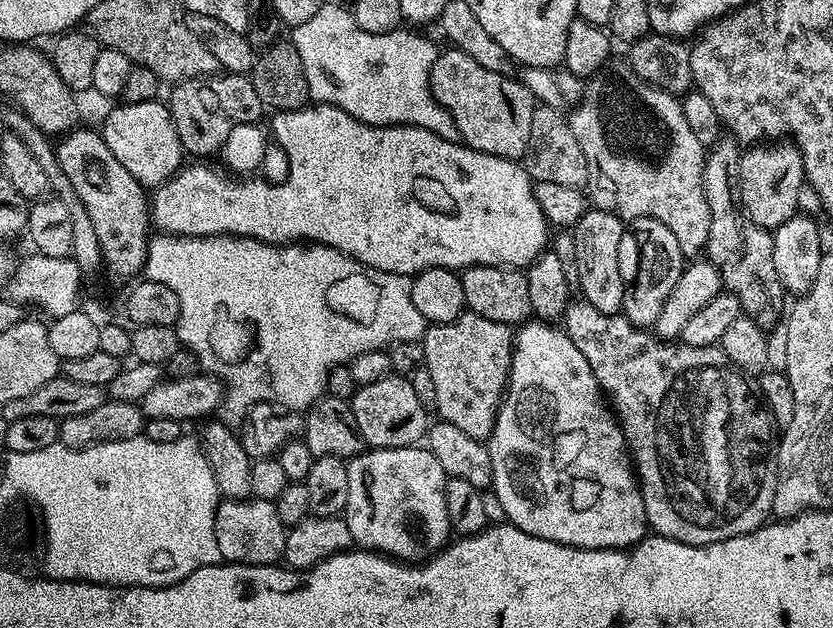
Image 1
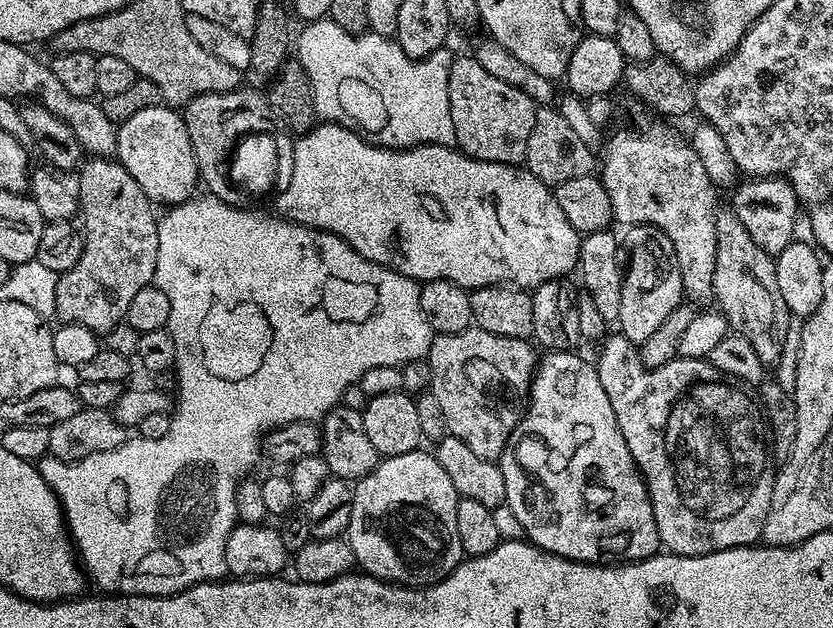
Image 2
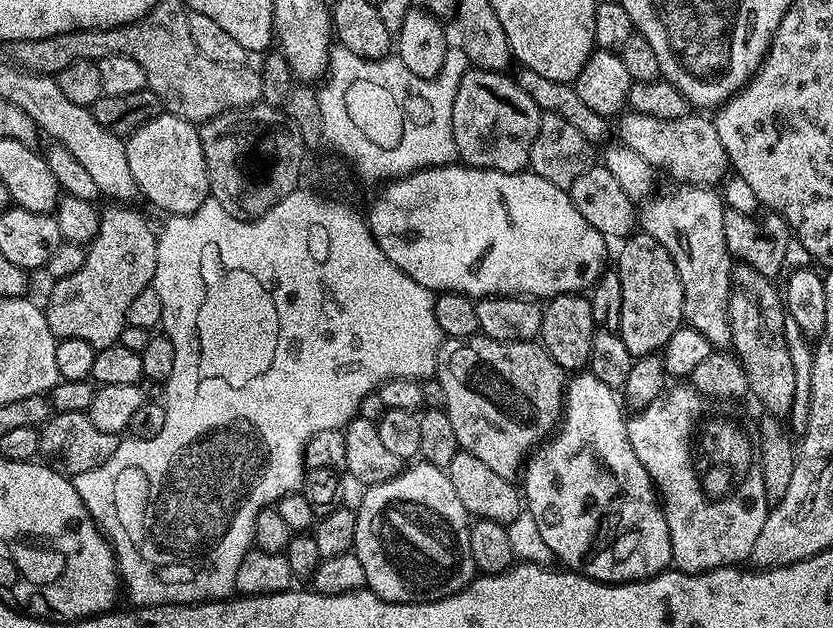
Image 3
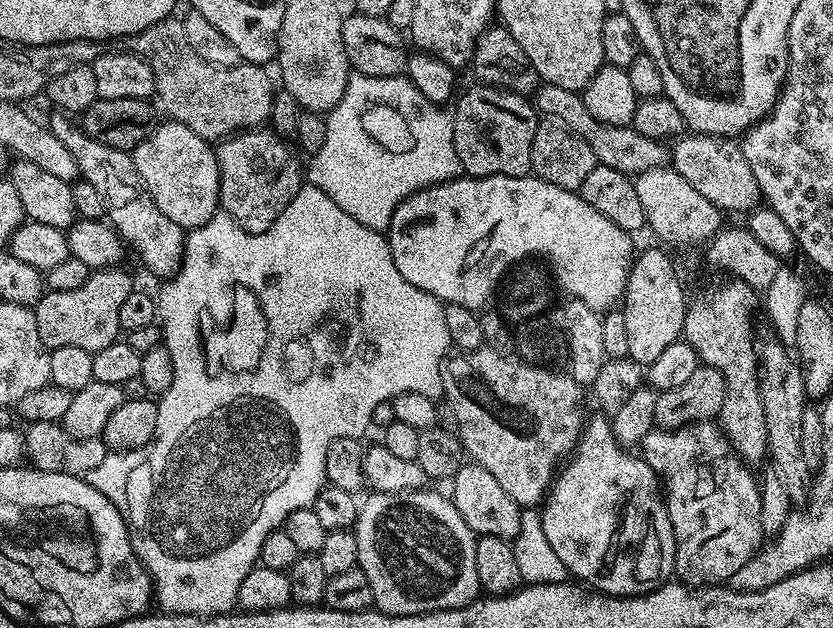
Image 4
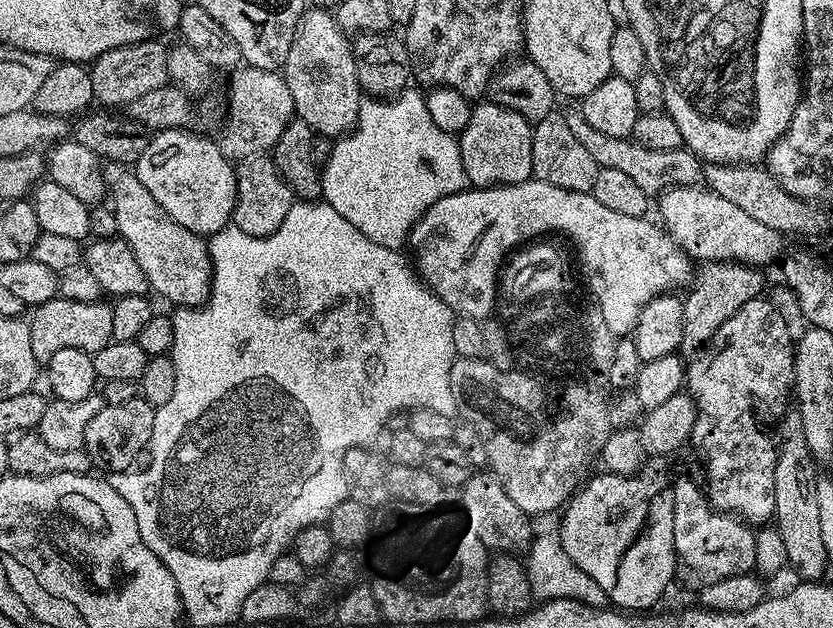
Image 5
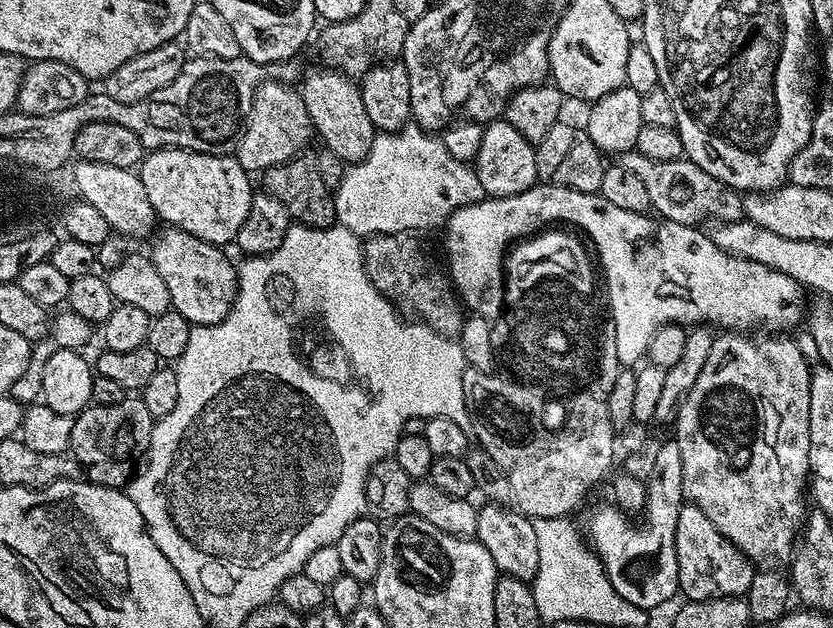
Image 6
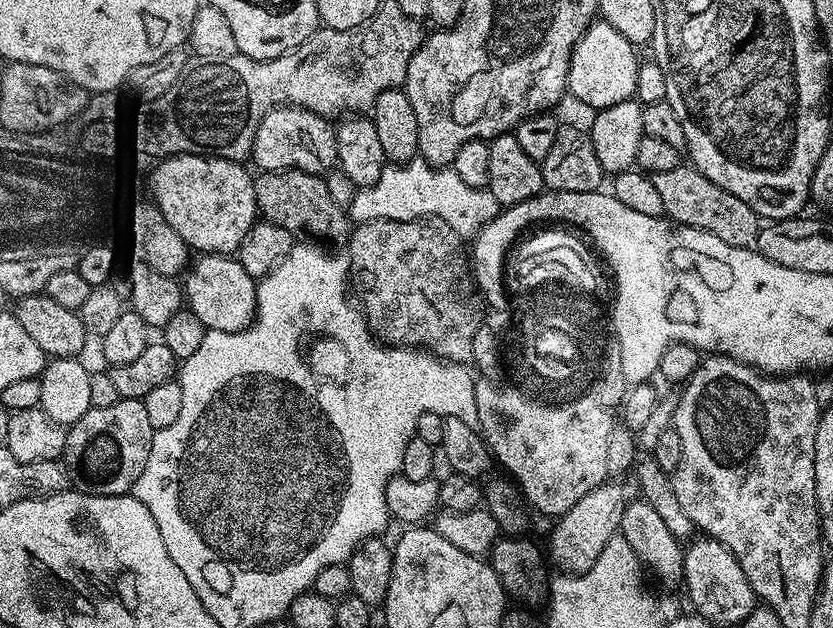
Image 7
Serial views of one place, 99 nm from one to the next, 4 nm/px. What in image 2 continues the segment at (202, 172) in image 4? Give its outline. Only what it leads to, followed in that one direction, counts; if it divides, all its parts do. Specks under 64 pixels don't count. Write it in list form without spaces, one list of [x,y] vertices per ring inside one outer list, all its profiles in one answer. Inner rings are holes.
[[[161,103],[158,106],[150,106],[150,110],[141,110],[139,114],[126,118],[126,122],[119,124],[116,129],[114,156],[130,174],[130,178],[134,178],[134,182],[138,182],[138,186],[142,186],[142,190],[153,205],[175,206],[183,204],[184,201],[192,199],[197,191],[200,171],[194,158],[194,146],[190,146],[190,134],[186,134],[184,117],[175,107],[165,106]]]

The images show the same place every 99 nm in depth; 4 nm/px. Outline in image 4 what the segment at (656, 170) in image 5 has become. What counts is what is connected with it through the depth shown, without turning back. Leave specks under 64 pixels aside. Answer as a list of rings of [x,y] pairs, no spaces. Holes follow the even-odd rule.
[[[541,83],[534,93],[534,107],[537,113],[560,120],[566,126],[570,126],[570,130],[574,130],[574,134],[578,134],[578,138],[584,139],[590,145],[590,150],[594,150],[597,164],[605,164],[614,170],[635,177],[646,170],[669,163],[669,149],[654,138],[646,138],[646,134],[638,134],[638,130],[634,130],[631,124],[610,126],[606,122],[598,122],[598,118],[594,118],[594,114],[590,114],[590,110],[586,110],[584,98],[580,92],[562,90],[562,86]]]

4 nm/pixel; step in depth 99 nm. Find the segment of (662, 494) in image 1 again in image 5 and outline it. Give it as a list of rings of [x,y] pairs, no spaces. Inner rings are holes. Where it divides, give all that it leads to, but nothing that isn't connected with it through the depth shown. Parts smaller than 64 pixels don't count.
[[[680,480],[671,485],[670,491],[674,498],[674,550],[676,551],[676,575],[688,588],[699,590],[711,586],[713,582],[722,582],[722,578],[734,578],[735,576],[749,575],[756,567],[756,551],[754,542],[756,532],[739,516],[722,512],[712,507],[705,489],[700,488],[692,480]]]

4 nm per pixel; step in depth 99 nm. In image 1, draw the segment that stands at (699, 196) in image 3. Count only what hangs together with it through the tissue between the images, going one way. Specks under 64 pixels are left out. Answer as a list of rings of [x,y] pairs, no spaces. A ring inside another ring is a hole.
[[[626,62],[605,64],[585,84],[588,85],[584,88],[584,97],[577,102],[567,121],[570,130],[574,130],[574,138],[578,138],[578,146],[582,146],[582,154],[586,154],[586,192],[591,203],[625,222],[654,218],[674,233],[686,258],[699,257],[707,249],[710,238],[710,205],[706,203],[704,189],[706,145],[698,142],[694,130],[690,130],[680,100],[669,92],[658,90],[658,86],[650,86],[650,82],[634,74]]]

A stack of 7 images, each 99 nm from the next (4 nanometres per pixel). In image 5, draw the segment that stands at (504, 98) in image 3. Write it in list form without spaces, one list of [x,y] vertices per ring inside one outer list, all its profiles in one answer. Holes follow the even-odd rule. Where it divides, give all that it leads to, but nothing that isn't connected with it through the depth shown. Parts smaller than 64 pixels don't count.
[[[485,102],[477,103],[470,114],[470,122],[466,122],[466,130],[458,134],[462,167],[466,170],[466,178],[473,188],[497,188],[503,184],[521,184],[533,179],[530,146],[532,145],[533,125],[522,114],[510,110],[501,104]]]

